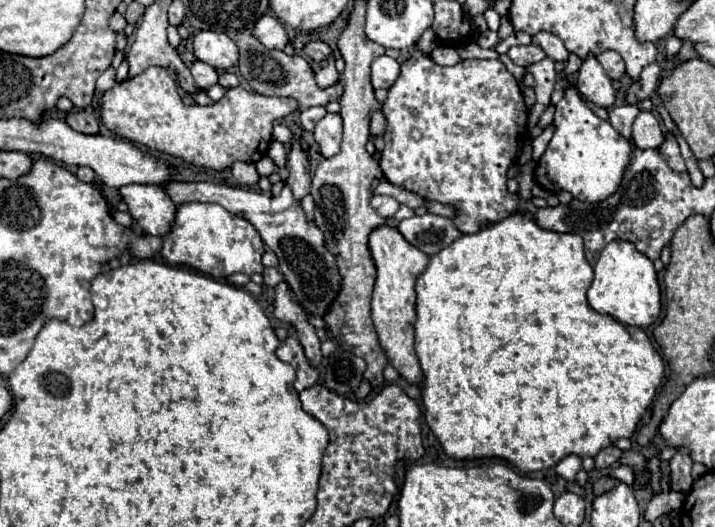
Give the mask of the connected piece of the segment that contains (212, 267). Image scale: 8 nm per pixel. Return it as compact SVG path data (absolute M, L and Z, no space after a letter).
M182 203L166 235L162 235L162 257L172 265L186 265L214 279L234 273L262 273L264 243L260 233L244 217L226 211L214 203Z

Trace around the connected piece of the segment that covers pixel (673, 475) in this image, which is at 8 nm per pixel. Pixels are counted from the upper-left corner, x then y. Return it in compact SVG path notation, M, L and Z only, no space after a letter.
M680 449L672 459L670 459L670 489L672 491L680 491L680 493L688 493L694 479L690 475L692 469L692 461L686 449Z

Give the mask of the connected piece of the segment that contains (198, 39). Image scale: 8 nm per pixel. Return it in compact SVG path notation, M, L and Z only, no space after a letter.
M200 31L194 35L194 55L214 69L228 69L238 63L238 47L224 33Z

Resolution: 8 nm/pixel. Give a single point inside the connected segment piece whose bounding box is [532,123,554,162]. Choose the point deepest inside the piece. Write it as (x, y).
(540, 143)

